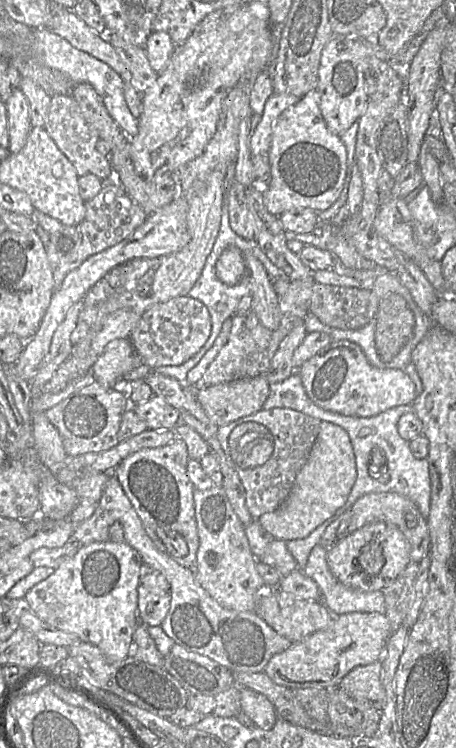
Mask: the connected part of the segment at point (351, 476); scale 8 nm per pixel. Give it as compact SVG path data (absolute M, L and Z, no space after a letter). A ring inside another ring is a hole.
M321 421L310 454L297 473L288 497L274 511L262 514L257 522L275 539L305 538L346 503L356 475L355 456L348 433L334 423Z

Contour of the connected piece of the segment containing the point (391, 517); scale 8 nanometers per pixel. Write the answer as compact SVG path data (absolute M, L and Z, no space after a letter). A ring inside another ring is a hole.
M394 492L368 493L358 498L350 507L350 511L352 517L346 535L368 523L384 521L395 525L409 542L411 562L418 563L424 557L430 556L430 535L427 521L410 499Z

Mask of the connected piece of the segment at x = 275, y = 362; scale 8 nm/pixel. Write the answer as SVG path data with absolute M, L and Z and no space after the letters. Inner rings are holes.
M301 322L281 340L264 375L268 383L281 382L291 375L293 353L302 343L306 334L304 322Z

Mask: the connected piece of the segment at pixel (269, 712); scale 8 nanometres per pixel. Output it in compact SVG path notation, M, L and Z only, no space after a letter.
M240 686L239 693L241 711L259 728L272 729L276 724L276 712L271 702L264 695L248 687Z

